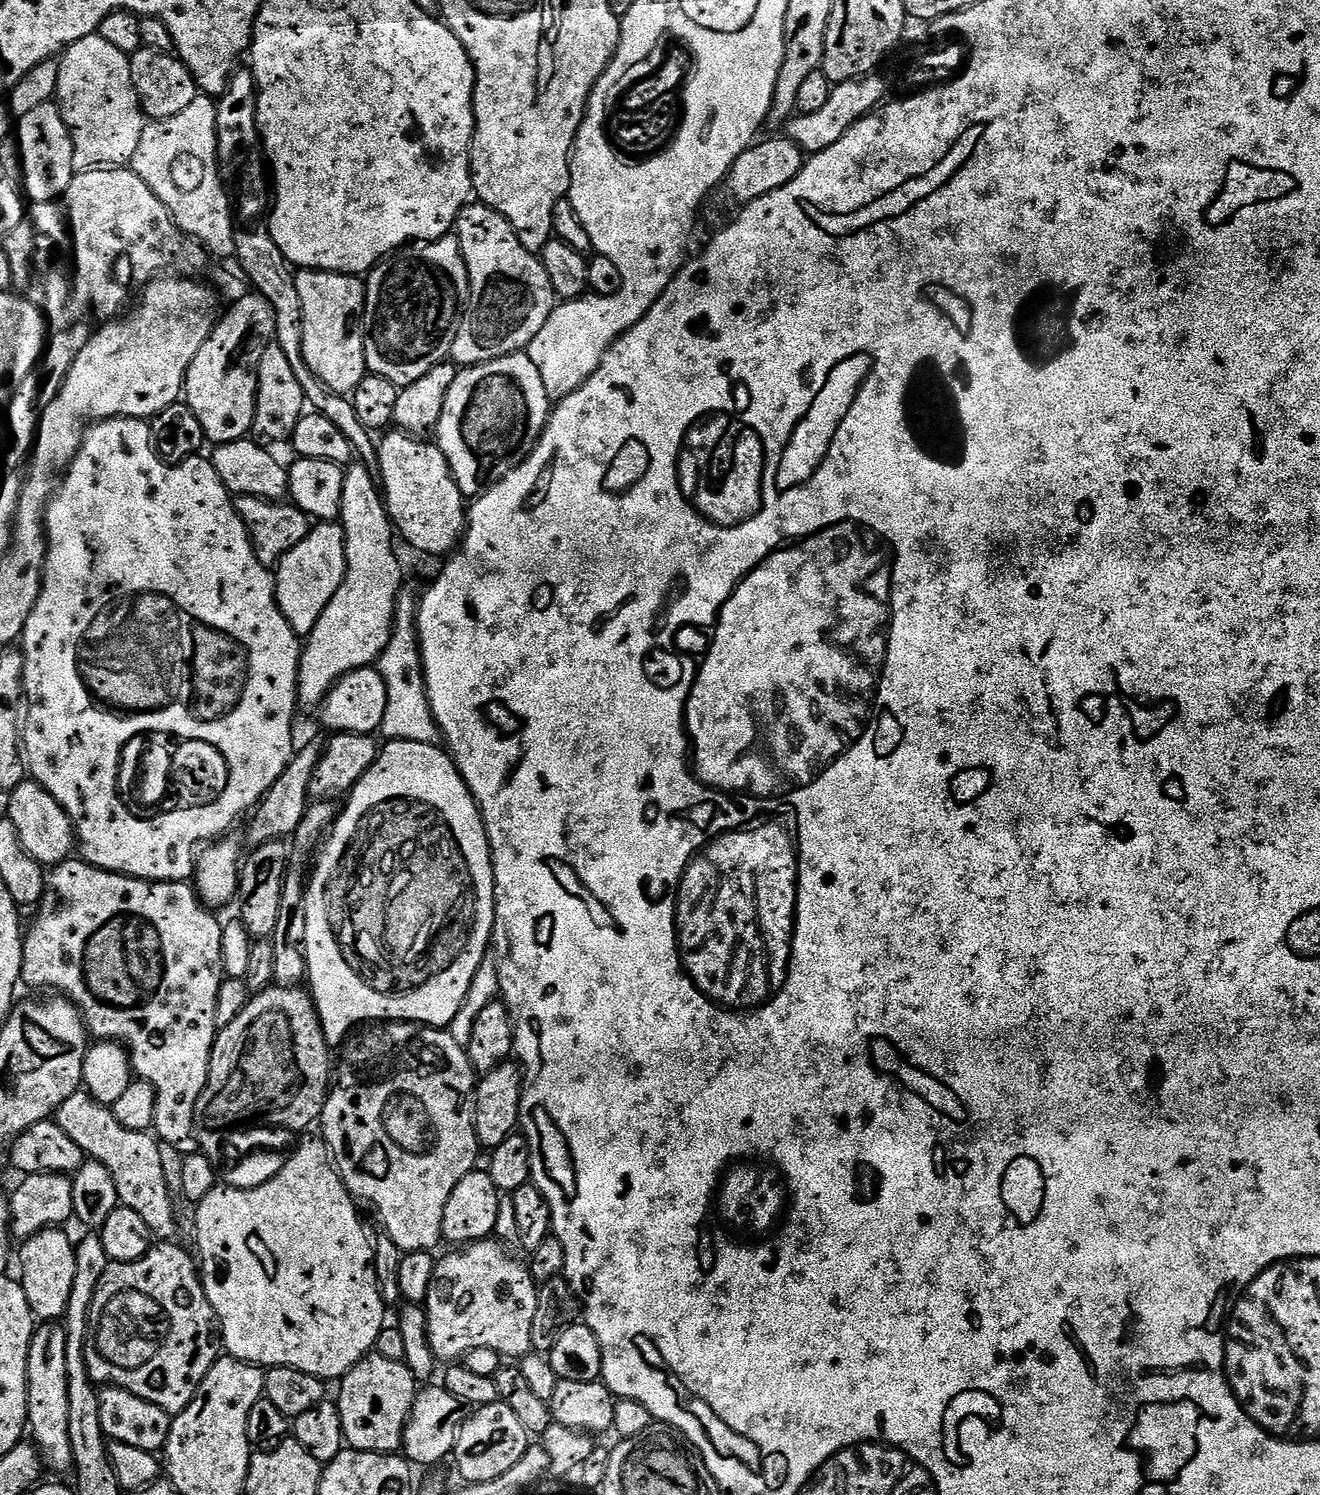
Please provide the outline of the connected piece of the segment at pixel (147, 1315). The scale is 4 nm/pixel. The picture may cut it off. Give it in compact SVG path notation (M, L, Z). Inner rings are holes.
M160 1242L153 1246L140 1260L126 1262L125 1264L109 1263L106 1274L102 1274L102 1282L98 1282L98 1290L94 1294L94 1302L92 1303L92 1317L88 1323L89 1337L86 1366L90 1378L95 1380L97 1385L124 1388L138 1398L146 1398L146 1402L154 1402L154 1406L166 1410L169 1414L181 1412L186 1410L186 1406L190 1406L190 1402L195 1398L196 1391L202 1386L206 1374L210 1374L210 1366L214 1366L214 1362L218 1358L218 1321L216 1312L210 1306L210 1302L204 1293L201 1269L198 1267L193 1253L189 1252L184 1248L179 1248L176 1242Z

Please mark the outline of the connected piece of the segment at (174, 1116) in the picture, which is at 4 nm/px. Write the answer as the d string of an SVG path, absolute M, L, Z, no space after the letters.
M83 858L64 860L47 873L46 891L39 909L40 917L32 929L27 929L24 941L24 961L22 962L21 981L32 988L53 988L53 993L67 998L80 1009L89 1033L100 1042L119 1042L128 1049L132 1057L135 1075L145 1080L156 1092L156 1123L154 1132L161 1141L172 1143L186 1157L197 1151L196 1140L192 1135L198 1132L196 1107L208 1088L210 1058L214 1050L218 1025L218 990L225 982L224 955L222 954L222 934L224 924L217 913L209 909L200 899L199 892L188 882L157 882L154 880L135 880L132 876L123 876L117 872L107 872L87 864Z

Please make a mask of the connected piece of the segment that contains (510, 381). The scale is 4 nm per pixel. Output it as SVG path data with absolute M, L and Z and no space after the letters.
M523 351L511 352L509 356L491 360L485 364L461 367L454 378L454 386L450 386L450 394L446 394L446 406L442 410L442 418L438 429L438 443L444 452L444 457L448 459L448 465L452 467L452 476L458 482L465 498L481 496L492 485L506 478L522 461L527 460L529 454L536 449L536 443L539 442L540 436L544 433L544 428L548 425L549 415L550 397L546 386L542 386L542 374L538 374L538 366L534 366L534 362L530 362L530 358Z

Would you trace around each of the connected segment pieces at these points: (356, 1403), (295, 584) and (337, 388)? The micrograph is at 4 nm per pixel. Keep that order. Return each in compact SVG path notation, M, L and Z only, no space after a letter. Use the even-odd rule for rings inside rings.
M369 1354L361 1358L342 1377L338 1387L340 1387L340 1400L337 1399L335 1405L342 1418L345 1445L357 1452L399 1453L404 1446L404 1427L418 1391L418 1382L411 1370L408 1369L408 1365L403 1360Z
M320 522L308 531L306 538L294 546L275 569L276 601L296 635L307 638L342 586L348 574L344 526L339 522Z
M300 270L296 272L298 293L304 307L303 350L306 362L331 392L351 394L369 375L366 362L366 313L370 308L370 292L364 289L359 275L347 272L318 272Z

